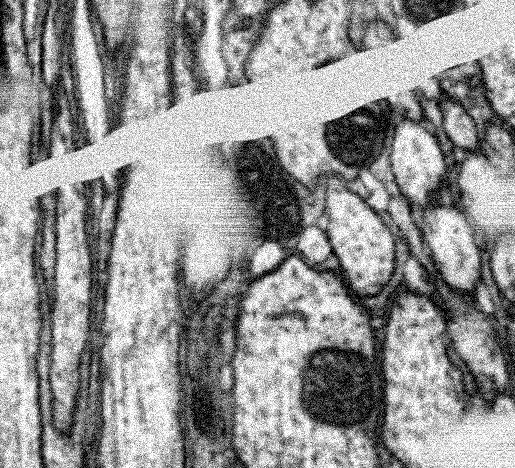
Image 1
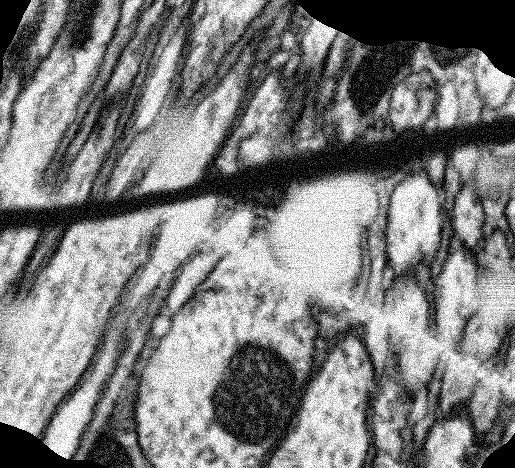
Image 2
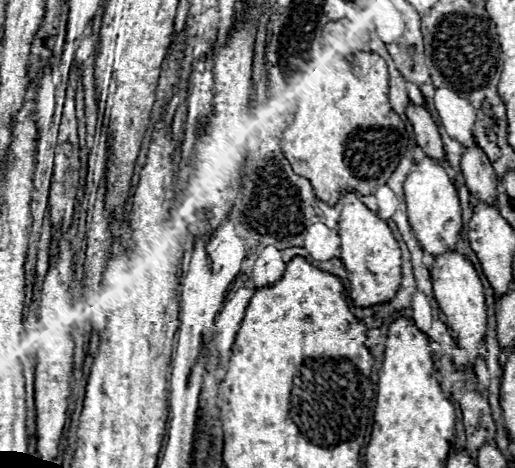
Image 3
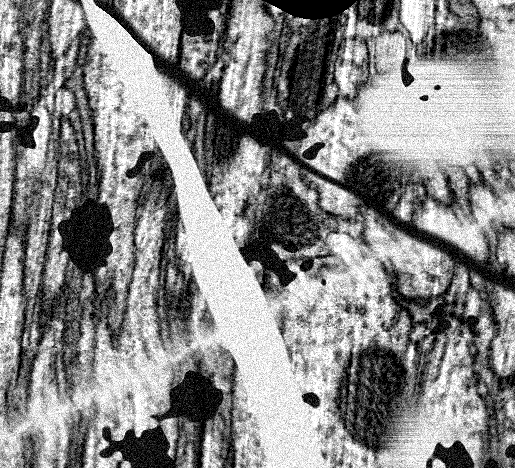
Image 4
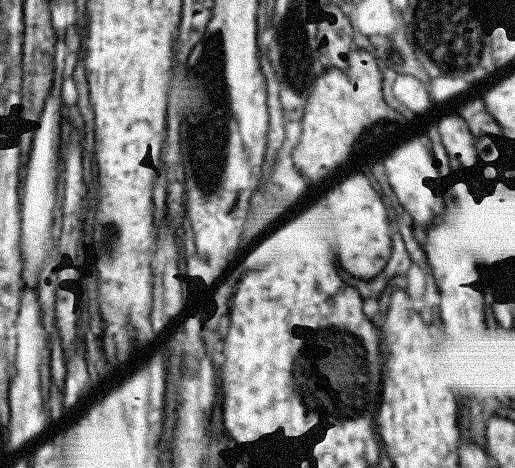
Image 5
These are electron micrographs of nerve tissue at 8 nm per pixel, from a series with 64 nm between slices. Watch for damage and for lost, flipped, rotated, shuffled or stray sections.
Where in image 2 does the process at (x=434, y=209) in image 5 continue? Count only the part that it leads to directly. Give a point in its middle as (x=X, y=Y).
(x=413, y=221)

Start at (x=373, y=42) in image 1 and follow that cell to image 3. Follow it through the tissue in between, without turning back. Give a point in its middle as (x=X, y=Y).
(x=427, y=134)

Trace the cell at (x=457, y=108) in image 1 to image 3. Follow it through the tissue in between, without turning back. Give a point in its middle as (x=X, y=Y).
(x=481, y=180)

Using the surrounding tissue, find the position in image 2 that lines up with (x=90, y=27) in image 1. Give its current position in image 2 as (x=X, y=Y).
(x=191, y=30)

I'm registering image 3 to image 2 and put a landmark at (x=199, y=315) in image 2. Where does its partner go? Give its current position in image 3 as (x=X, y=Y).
(x=249, y=351)

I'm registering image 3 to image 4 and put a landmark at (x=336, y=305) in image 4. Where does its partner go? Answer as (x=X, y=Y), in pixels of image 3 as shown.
(x=291, y=312)

